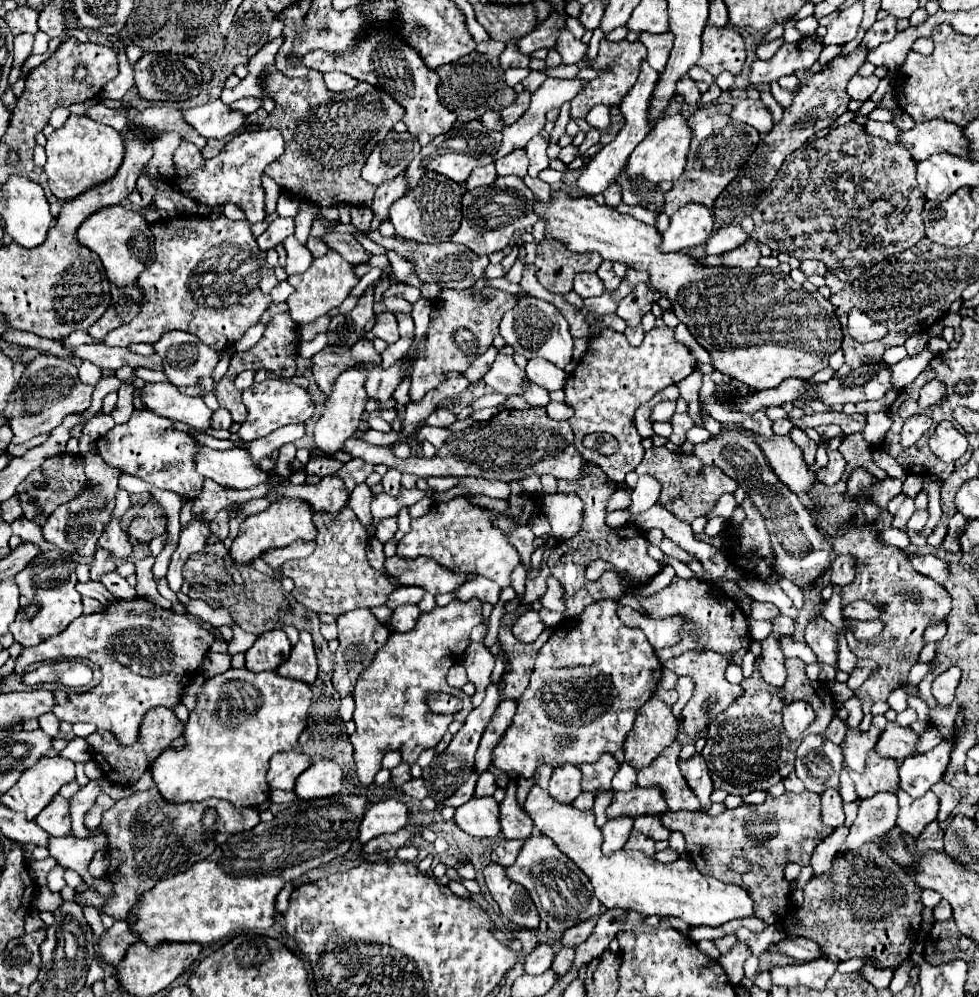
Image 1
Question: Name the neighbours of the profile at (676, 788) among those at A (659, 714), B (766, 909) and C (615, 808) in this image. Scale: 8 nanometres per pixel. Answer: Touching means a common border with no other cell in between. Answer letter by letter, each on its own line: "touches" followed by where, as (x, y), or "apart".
A: touches (658, 755)
B: touches (684, 809)
C: touches (657, 791)

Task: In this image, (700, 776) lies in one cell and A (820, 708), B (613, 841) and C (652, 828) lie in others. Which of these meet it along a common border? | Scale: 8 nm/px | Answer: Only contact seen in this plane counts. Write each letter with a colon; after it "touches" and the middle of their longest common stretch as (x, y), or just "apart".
A: touches (708, 770)
B: apart
C: apart

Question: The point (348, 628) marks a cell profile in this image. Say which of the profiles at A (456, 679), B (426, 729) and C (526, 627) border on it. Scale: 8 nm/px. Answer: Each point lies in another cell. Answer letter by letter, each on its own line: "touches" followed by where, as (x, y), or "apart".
A: apart
B: touches (369, 663)
C: apart

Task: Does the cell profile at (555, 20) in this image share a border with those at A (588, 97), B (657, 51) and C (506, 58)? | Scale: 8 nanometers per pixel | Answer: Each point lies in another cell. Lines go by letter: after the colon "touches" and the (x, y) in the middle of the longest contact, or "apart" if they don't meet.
A: apart
B: apart
C: touches (520, 52)

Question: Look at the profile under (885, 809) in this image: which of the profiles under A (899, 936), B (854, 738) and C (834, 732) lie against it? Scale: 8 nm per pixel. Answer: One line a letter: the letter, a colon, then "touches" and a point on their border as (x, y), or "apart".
A: touches (857, 848)
B: apart
C: apart

